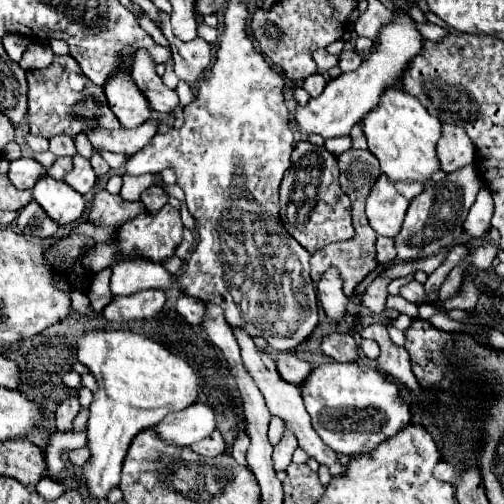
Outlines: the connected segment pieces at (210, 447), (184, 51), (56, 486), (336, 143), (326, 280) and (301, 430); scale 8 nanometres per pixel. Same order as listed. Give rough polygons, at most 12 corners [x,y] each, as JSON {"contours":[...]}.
{"contours":[[[217,429],[211,437],[191,445],[203,457],[225,453],[227,443]],[[169,13],[159,27],[173,51],[173,71],[193,85],[211,61],[211,45],[201,37],[175,39]],[[79,477],[63,483],[49,479],[37,483],[37,493],[45,499],[57,499],[65,489],[77,487]],[[350,136],[328,138],[325,148],[340,155],[352,146]],[[329,267],[317,291],[325,313],[341,319],[347,297],[339,271]],[[243,329],[243,365],[261,389],[267,409],[287,423],[299,447],[331,475],[343,465],[319,439],[301,389],[281,379],[275,361]]]}

